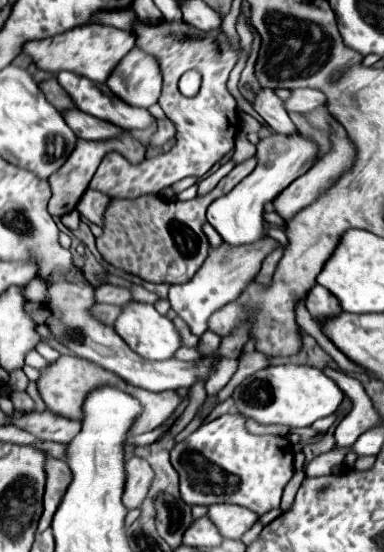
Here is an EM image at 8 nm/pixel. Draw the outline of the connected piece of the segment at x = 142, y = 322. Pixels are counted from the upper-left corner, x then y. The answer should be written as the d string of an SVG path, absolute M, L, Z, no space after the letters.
M140 302L126 304L124 310L122 310L122 314L118 316L118 320L114 322L114 328L122 336L122 340L136 354L140 354L146 360L170 360L170 358L174 358L176 350L182 346L180 332L172 324L172 320L168 320L162 314L158 314L152 304L140 304Z

